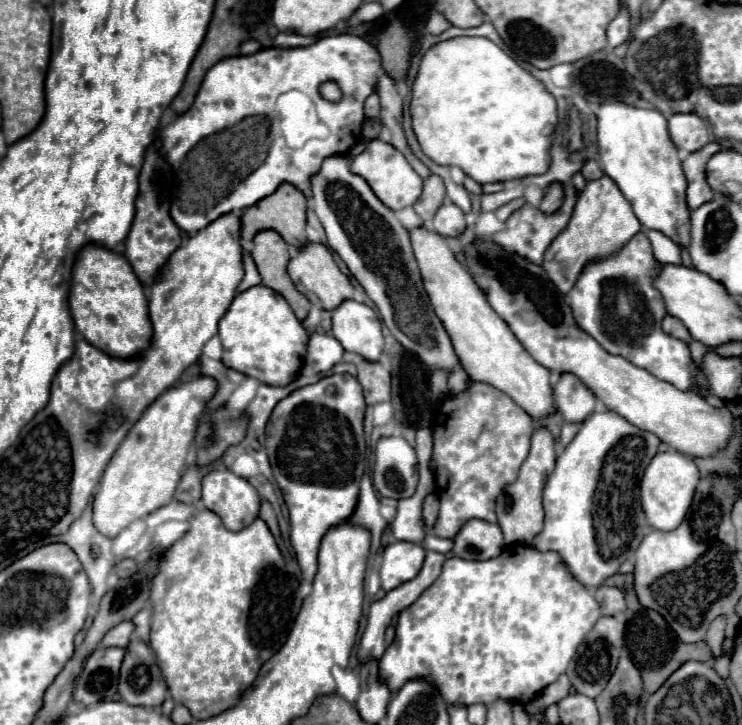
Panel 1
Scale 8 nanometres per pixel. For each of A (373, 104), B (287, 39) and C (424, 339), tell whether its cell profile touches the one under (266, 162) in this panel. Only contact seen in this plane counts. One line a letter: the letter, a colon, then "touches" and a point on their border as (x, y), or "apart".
A: touches (364, 102)
B: touches (296, 46)
C: touches (319, 170)

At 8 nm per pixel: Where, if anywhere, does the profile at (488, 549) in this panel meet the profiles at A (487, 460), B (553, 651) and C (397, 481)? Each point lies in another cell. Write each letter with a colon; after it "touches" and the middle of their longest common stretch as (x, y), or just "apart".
A: touches (472, 518)
B: touches (479, 559)
C: apart

